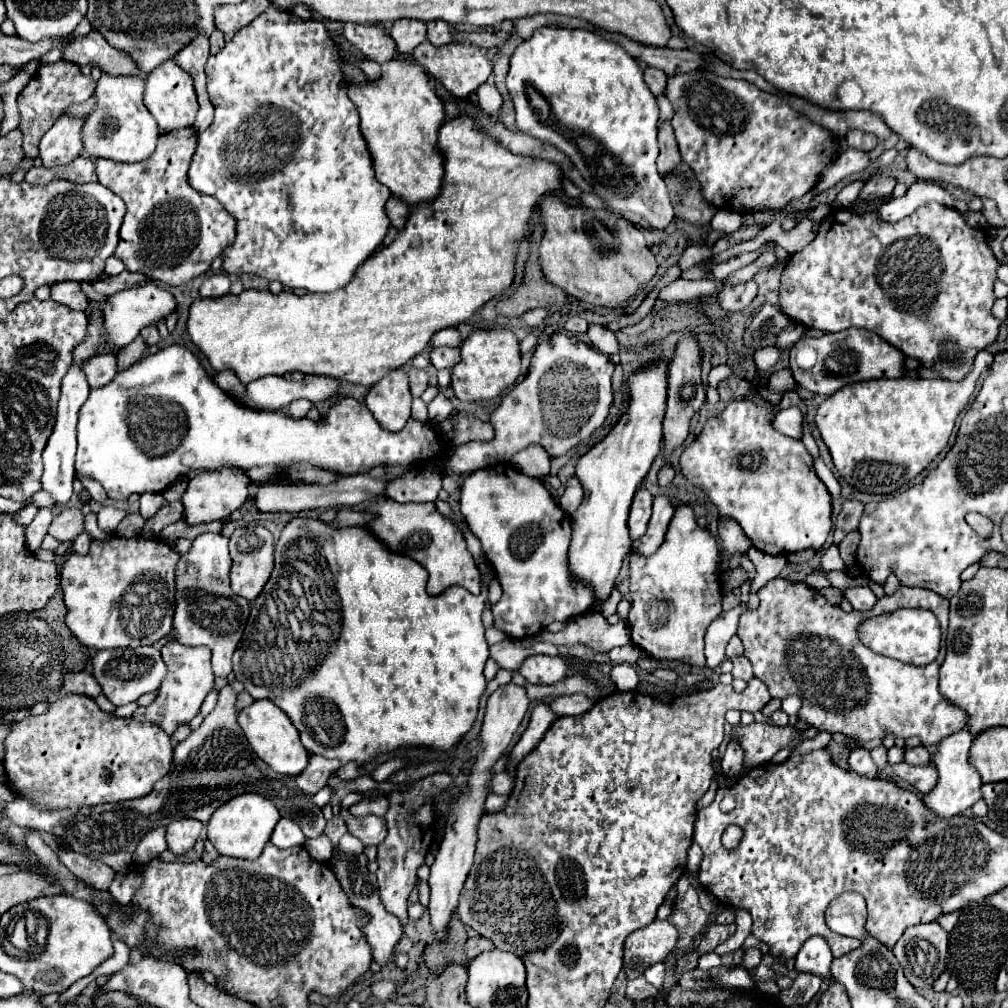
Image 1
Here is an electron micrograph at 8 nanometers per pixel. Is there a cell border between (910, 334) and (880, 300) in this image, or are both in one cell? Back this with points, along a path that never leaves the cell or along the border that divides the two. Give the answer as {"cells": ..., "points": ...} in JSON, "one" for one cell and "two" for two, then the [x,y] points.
{"cells":"one","points":[[893,317]]}

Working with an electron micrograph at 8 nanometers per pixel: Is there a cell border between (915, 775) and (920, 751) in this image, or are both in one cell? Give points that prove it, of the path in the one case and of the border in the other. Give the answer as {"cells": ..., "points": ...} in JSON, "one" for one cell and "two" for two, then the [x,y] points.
{"cells":"two","points":[[904,761],[907,762],[907,764],[912,764],[913,766],[924,767],[927,766],[927,764],[930,764],[931,762]]}

